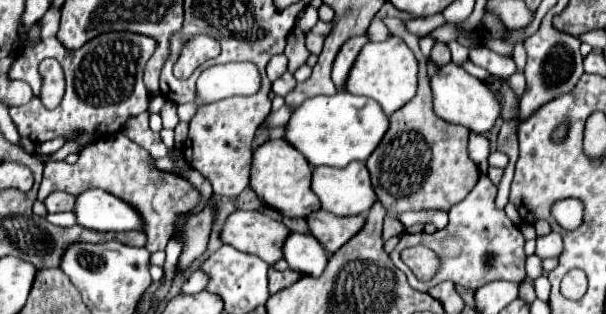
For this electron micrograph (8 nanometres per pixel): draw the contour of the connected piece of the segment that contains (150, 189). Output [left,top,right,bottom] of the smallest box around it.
[39,133,199,253]

